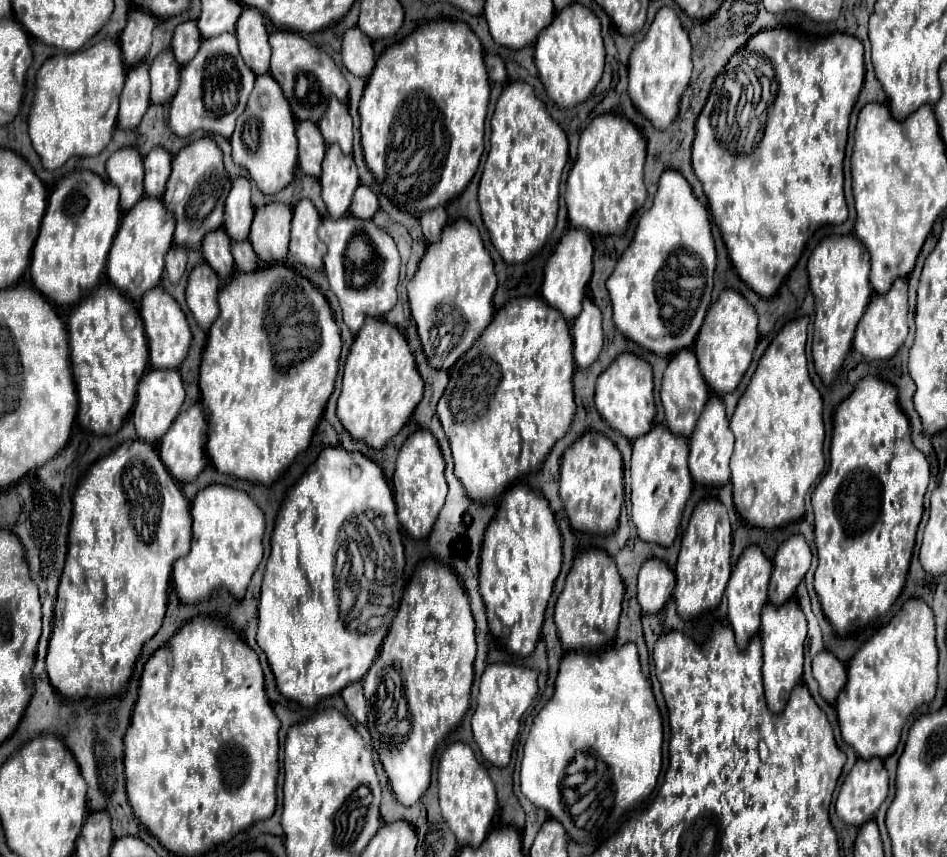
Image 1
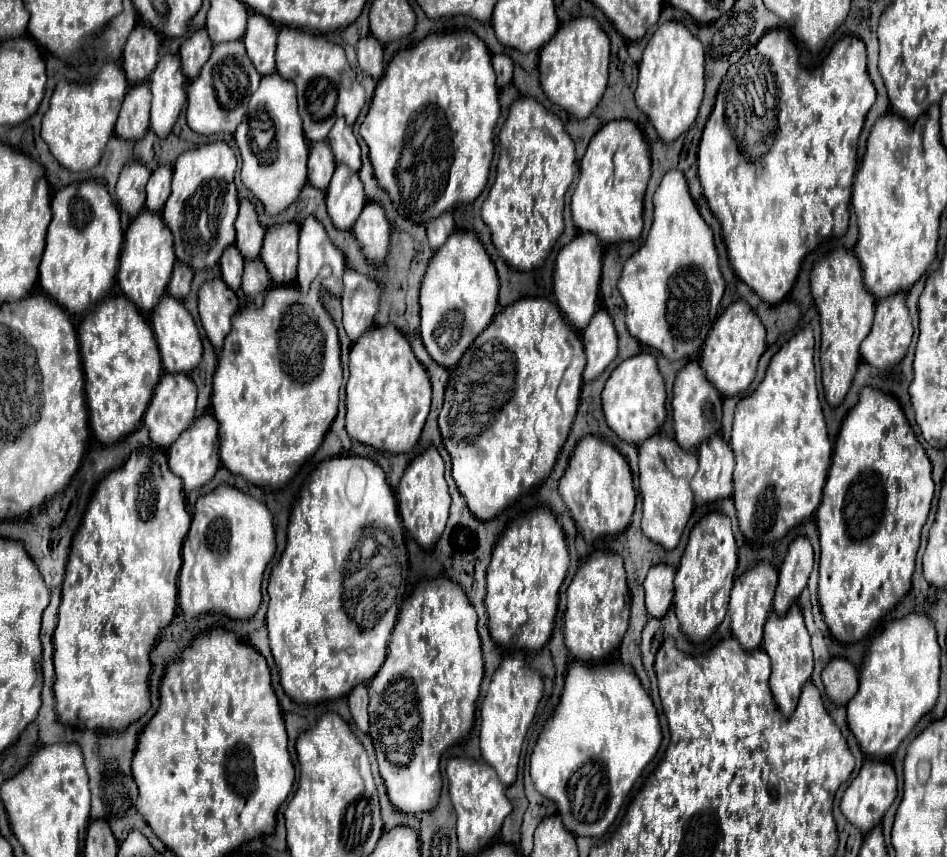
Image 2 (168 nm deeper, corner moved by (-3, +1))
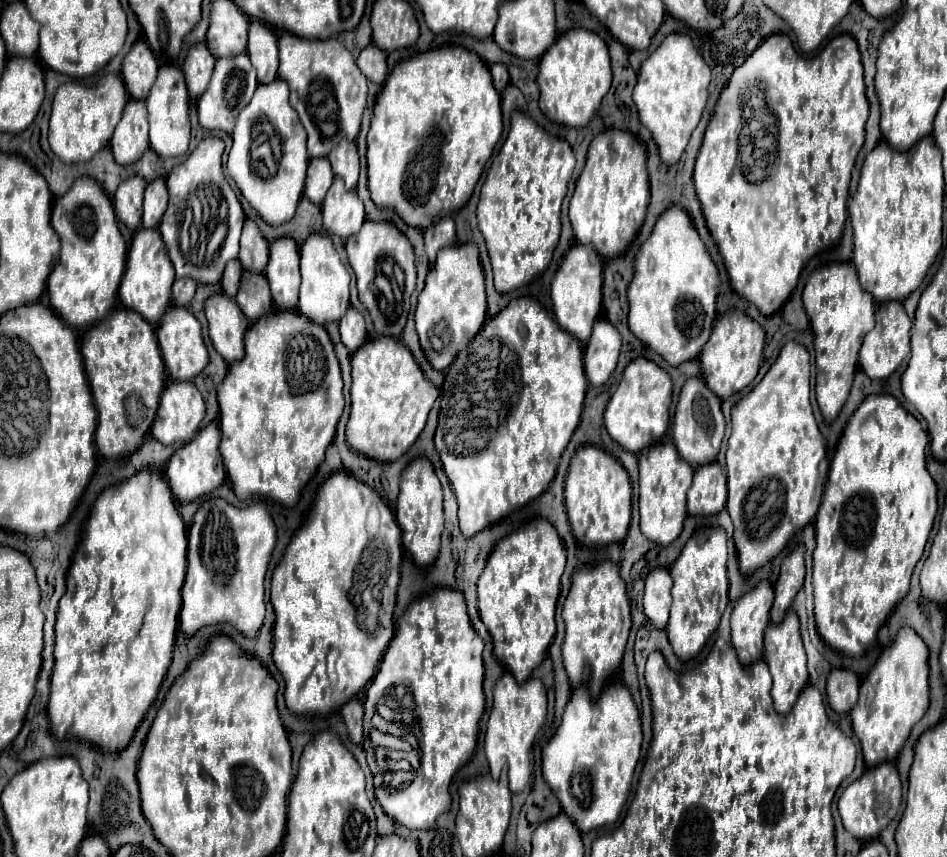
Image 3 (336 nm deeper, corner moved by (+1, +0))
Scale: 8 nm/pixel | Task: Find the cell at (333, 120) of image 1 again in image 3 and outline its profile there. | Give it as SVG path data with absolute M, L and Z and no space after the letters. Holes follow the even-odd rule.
M340 141L340 145L328 155L328 161L332 165L332 171L336 177L344 179L348 189L354 189L358 183L358 151L356 143Z

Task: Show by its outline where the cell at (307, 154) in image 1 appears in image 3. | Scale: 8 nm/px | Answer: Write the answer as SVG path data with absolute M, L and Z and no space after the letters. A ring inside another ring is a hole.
M326 157L310 159L304 195L306 195L312 203L322 205L322 201L324 201L324 197L326 197L330 185L332 185L332 179L334 179L334 173L332 173Z

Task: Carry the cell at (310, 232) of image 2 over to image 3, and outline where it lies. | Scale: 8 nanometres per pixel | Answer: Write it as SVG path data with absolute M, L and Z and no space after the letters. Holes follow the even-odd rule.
M314 233L304 241L300 247L300 271L302 271L302 285L300 285L300 303L298 311L316 323L326 321L340 321L344 313L350 307L348 301L348 285L350 285L350 273L342 265L336 249L332 249L332 243L326 235Z

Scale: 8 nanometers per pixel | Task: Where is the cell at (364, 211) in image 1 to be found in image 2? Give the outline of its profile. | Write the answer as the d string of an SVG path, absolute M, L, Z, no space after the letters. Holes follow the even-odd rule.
M366 202L364 212L356 220L352 232L372 262L384 262L388 254L390 224L386 220L384 208L378 202Z

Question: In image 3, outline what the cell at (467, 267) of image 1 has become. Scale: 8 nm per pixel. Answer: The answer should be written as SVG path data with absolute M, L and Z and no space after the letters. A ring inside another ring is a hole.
M452 245L448 249L440 249L436 263L426 277L426 285L418 297L416 307L416 329L420 335L420 345L432 367L446 371L454 357L482 329L484 321L486 291L476 245Z

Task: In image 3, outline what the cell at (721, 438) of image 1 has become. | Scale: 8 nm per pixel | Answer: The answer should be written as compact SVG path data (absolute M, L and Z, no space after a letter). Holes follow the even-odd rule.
M718 463L696 469L694 483L688 489L690 515L716 515L726 507L726 473Z

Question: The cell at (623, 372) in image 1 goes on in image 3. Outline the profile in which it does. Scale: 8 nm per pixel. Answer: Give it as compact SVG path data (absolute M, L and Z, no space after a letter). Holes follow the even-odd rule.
M638 357L630 361L624 371L624 379L616 393L608 401L604 413L604 425L610 437L630 453L640 453L658 441L670 425L670 403L672 403L672 379L670 375L650 359Z

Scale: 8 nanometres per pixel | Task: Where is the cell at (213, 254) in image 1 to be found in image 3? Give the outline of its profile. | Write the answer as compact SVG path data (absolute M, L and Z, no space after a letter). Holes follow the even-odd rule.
M230 261L224 269L224 275L222 275L222 291L234 299L236 293L238 293L238 287L240 287L240 277L242 277L242 265L240 261Z

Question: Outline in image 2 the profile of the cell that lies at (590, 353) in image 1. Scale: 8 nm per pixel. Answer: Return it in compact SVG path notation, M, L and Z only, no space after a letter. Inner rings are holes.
M600 308L590 324L582 330L582 344L586 352L586 368L584 368L584 380L596 380L604 368L614 360L616 356L616 332L610 314Z

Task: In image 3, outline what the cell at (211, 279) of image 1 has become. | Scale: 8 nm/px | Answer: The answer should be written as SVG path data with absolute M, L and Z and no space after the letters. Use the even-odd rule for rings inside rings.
M218 293L206 301L208 333L214 341L216 351L232 365L234 361L244 359L244 335L250 327L248 317L240 313L236 301Z

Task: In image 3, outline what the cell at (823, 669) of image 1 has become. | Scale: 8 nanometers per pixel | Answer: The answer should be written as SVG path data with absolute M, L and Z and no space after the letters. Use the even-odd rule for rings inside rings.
M832 669L832 673L828 675L828 685L826 685L830 707L840 715L850 713L850 709L858 701L858 687L860 687L860 679L854 671Z

